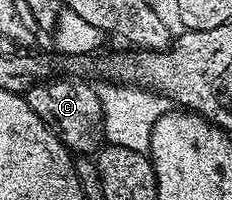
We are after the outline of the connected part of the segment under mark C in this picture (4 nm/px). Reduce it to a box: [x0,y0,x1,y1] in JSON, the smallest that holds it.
[23,76,105,156]

